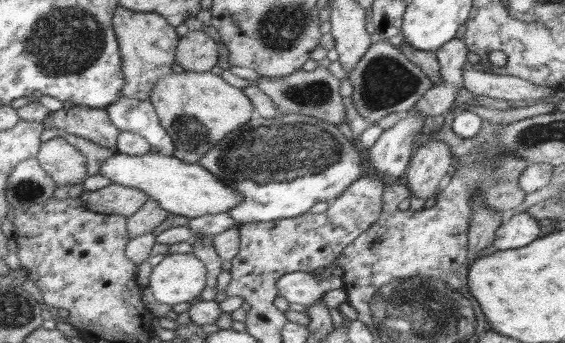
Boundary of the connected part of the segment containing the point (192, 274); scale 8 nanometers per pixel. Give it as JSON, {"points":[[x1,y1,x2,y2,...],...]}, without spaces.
{"points":[[171,254,153,268,148,288,161,305,182,309,197,299,206,288,206,273,205,264,194,254]]}

